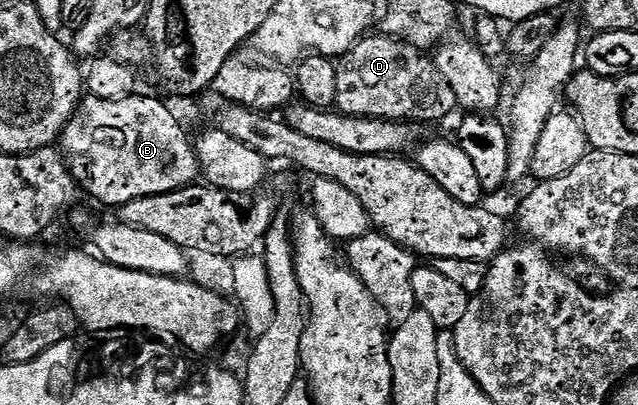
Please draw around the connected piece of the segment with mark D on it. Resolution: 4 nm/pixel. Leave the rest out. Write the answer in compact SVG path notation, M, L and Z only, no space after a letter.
M384 33L366 34L337 63L336 110L343 115L400 119L418 124L445 119L458 110L457 98L443 73L422 48Z

